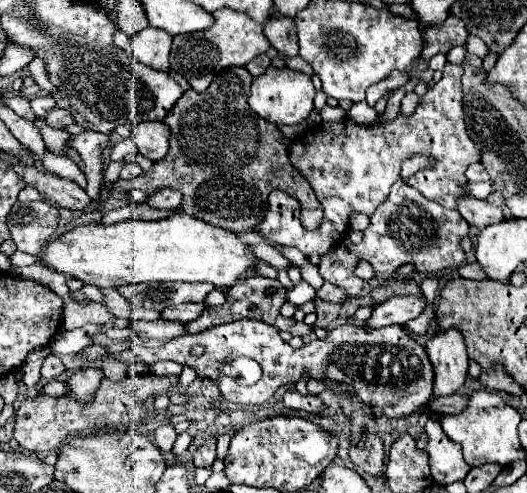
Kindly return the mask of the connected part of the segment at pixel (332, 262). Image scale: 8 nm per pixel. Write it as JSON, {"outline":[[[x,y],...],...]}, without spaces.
{"outline":[[[337,246],[321,256],[319,274],[323,276],[323,280],[343,288],[347,298],[361,298],[363,280],[359,280],[353,272],[357,262],[359,260],[353,252],[347,252],[343,246]]]}

